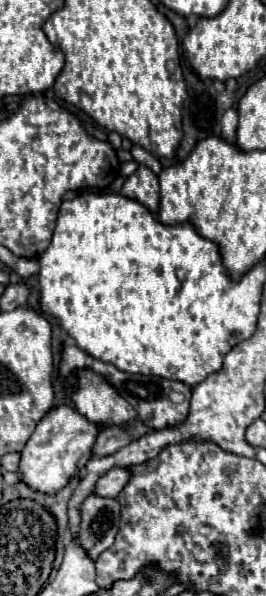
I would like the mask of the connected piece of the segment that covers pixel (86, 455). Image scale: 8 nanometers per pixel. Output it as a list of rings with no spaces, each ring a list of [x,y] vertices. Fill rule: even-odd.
[[[60,405],[50,409],[46,417],[38,423],[36,431],[32,433],[30,441],[20,453],[18,473],[20,479],[34,491],[54,495],[68,485],[68,481],[80,471],[92,457],[92,445],[98,435],[98,427],[84,419],[74,407]]]

